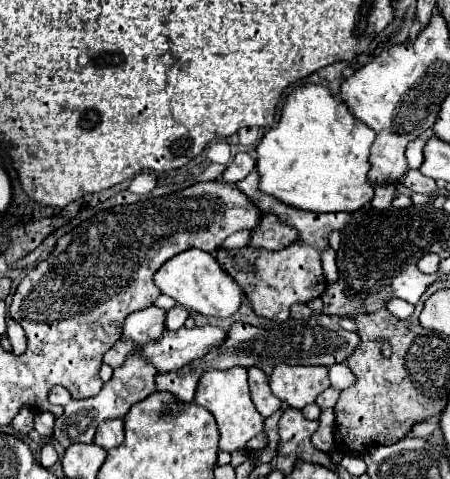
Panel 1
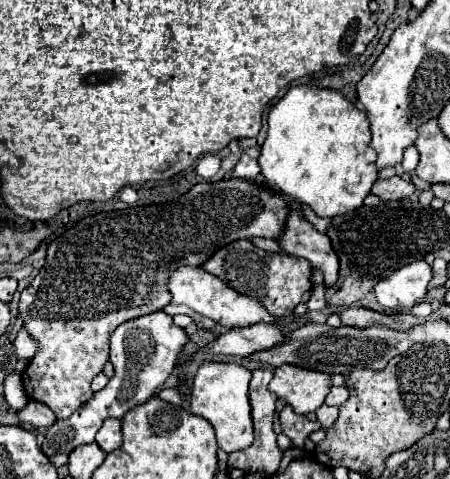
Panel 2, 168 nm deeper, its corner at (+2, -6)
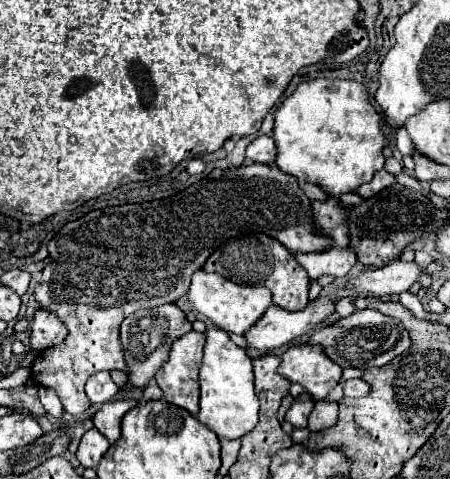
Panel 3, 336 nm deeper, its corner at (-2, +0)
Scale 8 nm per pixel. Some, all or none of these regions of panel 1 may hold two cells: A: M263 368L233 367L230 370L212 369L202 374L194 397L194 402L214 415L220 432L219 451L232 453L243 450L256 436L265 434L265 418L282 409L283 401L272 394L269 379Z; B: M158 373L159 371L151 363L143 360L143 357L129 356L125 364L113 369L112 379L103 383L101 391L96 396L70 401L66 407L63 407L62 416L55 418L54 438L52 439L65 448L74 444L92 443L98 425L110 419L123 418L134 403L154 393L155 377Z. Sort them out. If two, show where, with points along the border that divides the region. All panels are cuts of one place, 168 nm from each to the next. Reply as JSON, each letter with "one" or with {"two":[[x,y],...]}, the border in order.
{"A":{"two":[[247,370],[246,380],[251,400],[264,418]]},"B":"one"}

